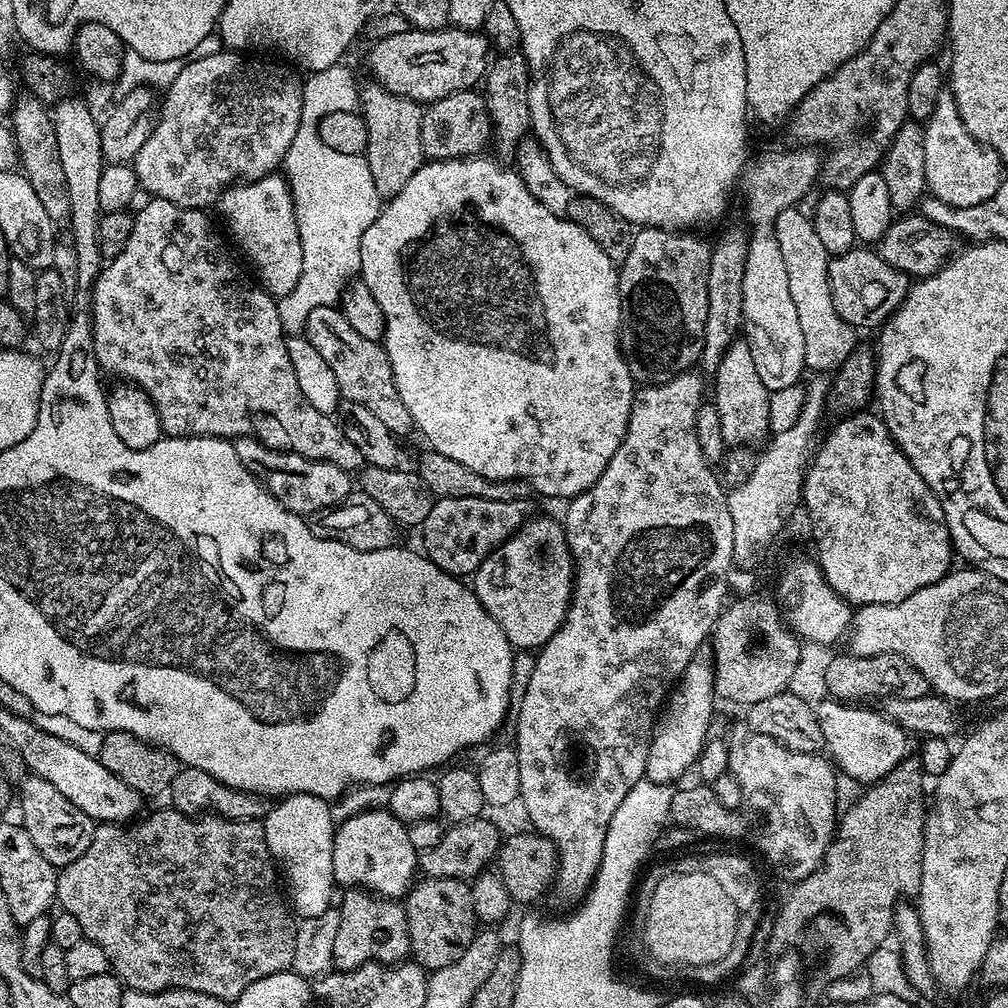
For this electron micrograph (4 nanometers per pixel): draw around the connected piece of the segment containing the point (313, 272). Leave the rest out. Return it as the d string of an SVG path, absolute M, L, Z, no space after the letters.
M341 62L326 66L326 70L313 72L303 81L302 118L282 165L292 192L298 236L302 242L302 272L298 286L278 300L278 314L288 334L303 333L310 310L341 303L346 285L360 271L362 238L382 207L374 178L370 178L367 159L354 154L338 154L338 150L330 150L320 137L320 120L326 118L326 114L359 109L360 88L355 74L346 65Z

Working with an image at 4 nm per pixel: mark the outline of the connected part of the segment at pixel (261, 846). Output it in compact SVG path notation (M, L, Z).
M171 806L146 816L125 824L97 823L90 846L86 846L86 850L74 862L63 865L56 878L56 900L59 907L74 914L85 937L106 950L109 969L134 992L165 992L171 988L181 988L210 994L225 1002L235 1002L242 990L246 990L250 982L258 982L258 978L289 971L294 962L294 938L298 920L282 891L278 865L266 846L263 823L260 820L227 820L211 814L187 816Z

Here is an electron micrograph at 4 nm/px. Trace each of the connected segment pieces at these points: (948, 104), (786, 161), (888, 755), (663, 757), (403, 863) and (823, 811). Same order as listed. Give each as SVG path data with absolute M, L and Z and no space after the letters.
M946 90L934 106L934 114L924 124L927 191L955 208L986 202L1002 179L1000 155L984 144L962 122L951 91Z
M796 146L793 152L764 152L752 165L748 168L748 173L744 176L744 196L748 199L748 220L752 223L750 227L750 235L748 237L748 253L746 254L746 274L742 278L742 310L744 311L744 322L742 325L743 335L748 341L750 346L750 355L754 357L754 370L758 370L758 378L762 378L762 386L766 386L769 393L776 390L785 389L786 386L794 386L801 383L802 375L806 372L804 365L804 355L806 354L806 343L802 338L801 323L798 322L797 307L794 306L793 299L790 298L789 291L789 279L786 278L786 265L784 259L782 259L781 247L778 246L778 239L775 238L775 219L778 218L778 214L782 210L799 205L800 199L807 194L812 188L812 183L817 183L822 167L822 156L815 147L812 146Z
M824 698L821 704L815 705L818 726L822 726L822 738L827 755L843 775L845 772L850 779L861 780L861 785L864 786L875 784L905 759L907 752L904 751L908 748L909 740L904 729L889 720L883 711L871 712L868 708L871 707L849 706L831 698Z
M707 651L697 652L695 658L666 697L652 730L652 745L646 758L645 777L659 784L671 785L684 771L691 769L700 756L702 746L710 738L708 727L712 724L712 703L718 697L712 673L712 657Z
M372 808L338 824L334 838L334 878L341 889L362 888L378 896L404 898L418 876L418 853L410 846L408 825L384 808Z
M740 726L732 732L732 736L727 737L728 753L730 754L730 762L728 763L728 771L732 773L734 778L738 778L738 787L742 790L742 798L744 799L742 808L746 813L747 819L750 821L750 828L756 831L756 844L760 847L760 852L788 879L788 882L805 880L813 870L819 868L824 862L826 850L832 844L832 837L836 835L836 826L838 823L838 808L836 812L836 776L838 772L835 767L823 755L814 752L799 752L798 750L790 750L786 746L782 746L774 738L766 738L766 734L758 734L754 730L750 730L747 726Z

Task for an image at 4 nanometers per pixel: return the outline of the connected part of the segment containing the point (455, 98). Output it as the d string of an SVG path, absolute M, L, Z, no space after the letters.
M464 89L438 99L424 108L422 120L422 146L427 159L431 160L456 160L465 156L473 156L481 153L484 144L491 139L491 120L487 108L487 99L473 89Z

